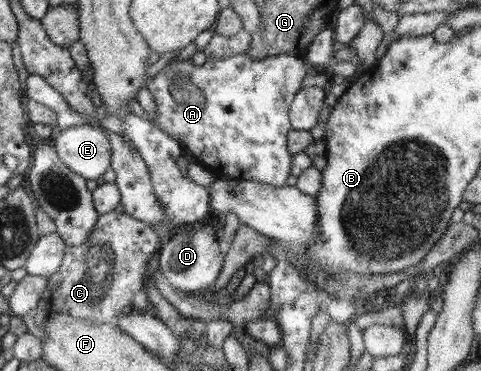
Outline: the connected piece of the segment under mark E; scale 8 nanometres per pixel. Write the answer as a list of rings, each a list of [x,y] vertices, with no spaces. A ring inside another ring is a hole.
[[[85,124],[61,130],[54,147],[65,166],[86,180],[97,180],[111,164],[108,136],[95,126]]]

